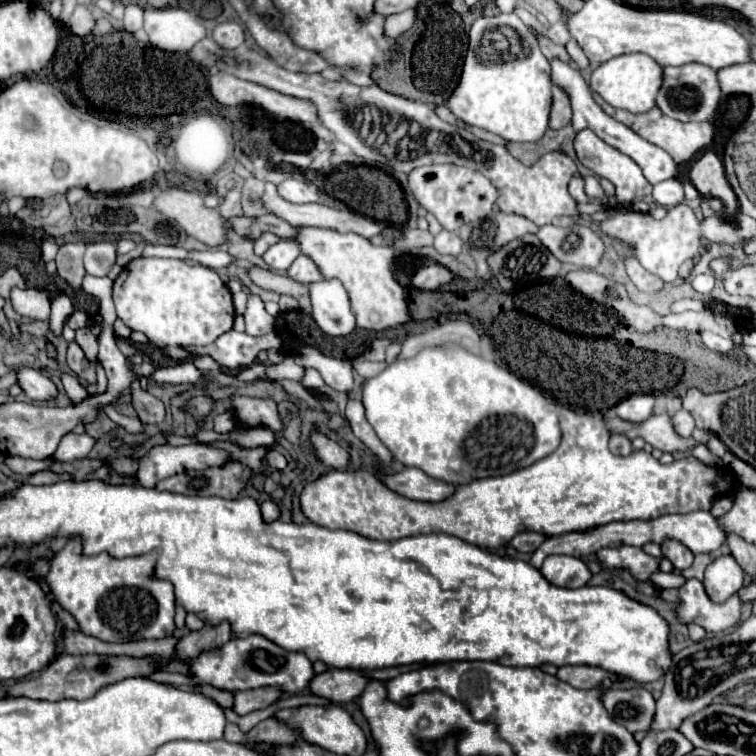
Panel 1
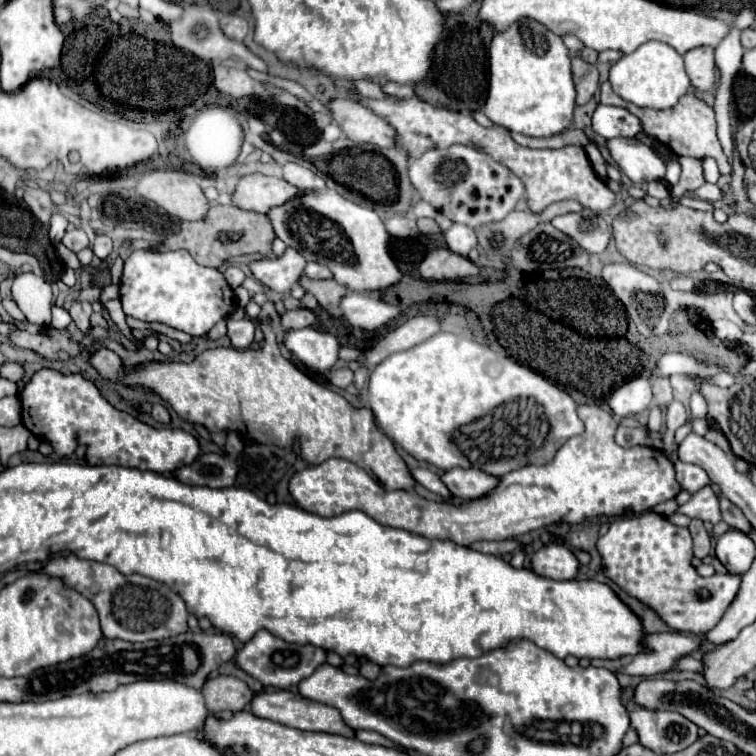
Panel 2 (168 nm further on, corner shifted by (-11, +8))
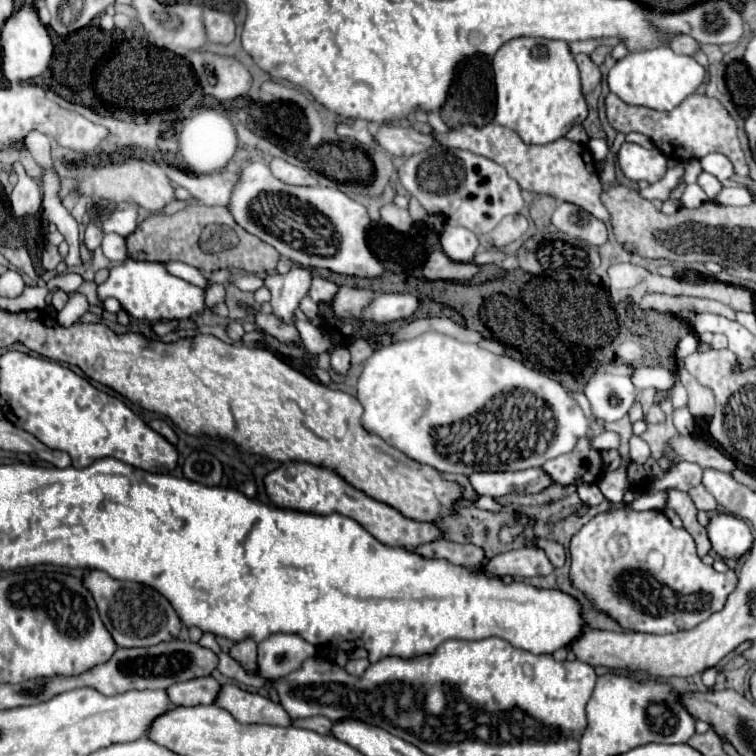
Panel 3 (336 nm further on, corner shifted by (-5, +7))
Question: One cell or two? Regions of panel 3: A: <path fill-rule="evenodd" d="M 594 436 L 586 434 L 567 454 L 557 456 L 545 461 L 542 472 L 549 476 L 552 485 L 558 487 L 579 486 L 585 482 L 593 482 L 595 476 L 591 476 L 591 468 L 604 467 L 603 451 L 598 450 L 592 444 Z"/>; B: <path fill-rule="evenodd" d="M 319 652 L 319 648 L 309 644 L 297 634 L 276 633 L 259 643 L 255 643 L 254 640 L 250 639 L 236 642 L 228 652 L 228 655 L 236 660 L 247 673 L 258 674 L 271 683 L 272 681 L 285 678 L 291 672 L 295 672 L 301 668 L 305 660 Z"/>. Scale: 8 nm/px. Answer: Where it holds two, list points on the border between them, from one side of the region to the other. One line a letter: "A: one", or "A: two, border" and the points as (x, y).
A: one
B: two, border (257, 643), (255, 657), (256, 673)

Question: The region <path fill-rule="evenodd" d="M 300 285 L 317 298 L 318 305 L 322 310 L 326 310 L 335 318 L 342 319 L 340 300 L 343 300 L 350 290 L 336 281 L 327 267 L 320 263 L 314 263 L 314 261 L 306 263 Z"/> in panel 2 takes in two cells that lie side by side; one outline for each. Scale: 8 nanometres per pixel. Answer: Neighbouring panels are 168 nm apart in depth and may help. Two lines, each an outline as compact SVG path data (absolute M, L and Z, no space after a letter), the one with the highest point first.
M314 261L306 263L304 276L311 280L327 280L333 278L333 274L331 271L328 271L327 267L320 263L314 263Z
M303 276L300 285L305 290L314 295L318 301L318 305L322 310L330 313L335 318L342 319L342 310L340 310L340 300L350 292L347 287L341 285L335 278L327 280L311 280Z

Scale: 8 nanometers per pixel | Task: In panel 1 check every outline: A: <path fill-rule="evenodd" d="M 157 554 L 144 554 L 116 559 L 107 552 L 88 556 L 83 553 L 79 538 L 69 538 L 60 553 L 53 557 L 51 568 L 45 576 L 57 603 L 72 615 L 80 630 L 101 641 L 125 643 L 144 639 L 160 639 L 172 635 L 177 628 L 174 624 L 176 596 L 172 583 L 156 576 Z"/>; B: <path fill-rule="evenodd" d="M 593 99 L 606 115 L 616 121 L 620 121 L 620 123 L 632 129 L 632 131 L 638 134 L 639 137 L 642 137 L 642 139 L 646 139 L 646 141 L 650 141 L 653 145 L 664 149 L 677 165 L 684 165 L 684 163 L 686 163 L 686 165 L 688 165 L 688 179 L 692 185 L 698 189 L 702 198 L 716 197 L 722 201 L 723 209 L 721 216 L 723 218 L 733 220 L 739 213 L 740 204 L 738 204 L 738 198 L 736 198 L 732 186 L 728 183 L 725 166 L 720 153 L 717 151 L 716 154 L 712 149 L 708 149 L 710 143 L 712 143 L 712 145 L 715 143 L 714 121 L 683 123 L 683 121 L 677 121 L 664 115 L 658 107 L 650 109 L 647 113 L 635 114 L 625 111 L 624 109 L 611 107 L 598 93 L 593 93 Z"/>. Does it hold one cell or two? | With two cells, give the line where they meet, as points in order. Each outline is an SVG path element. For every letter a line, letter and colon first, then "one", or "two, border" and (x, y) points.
A: one
B: one

